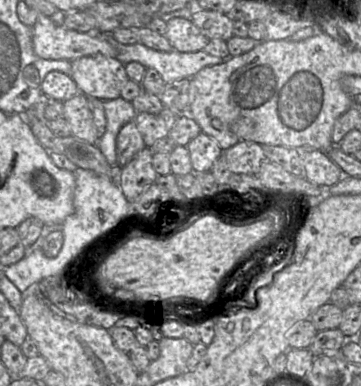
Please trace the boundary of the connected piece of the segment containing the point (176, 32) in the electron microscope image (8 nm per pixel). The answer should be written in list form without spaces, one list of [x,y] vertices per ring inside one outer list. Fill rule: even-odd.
[[[173,18],[167,22],[165,37],[173,49],[179,52],[203,50],[209,40],[191,19]]]

